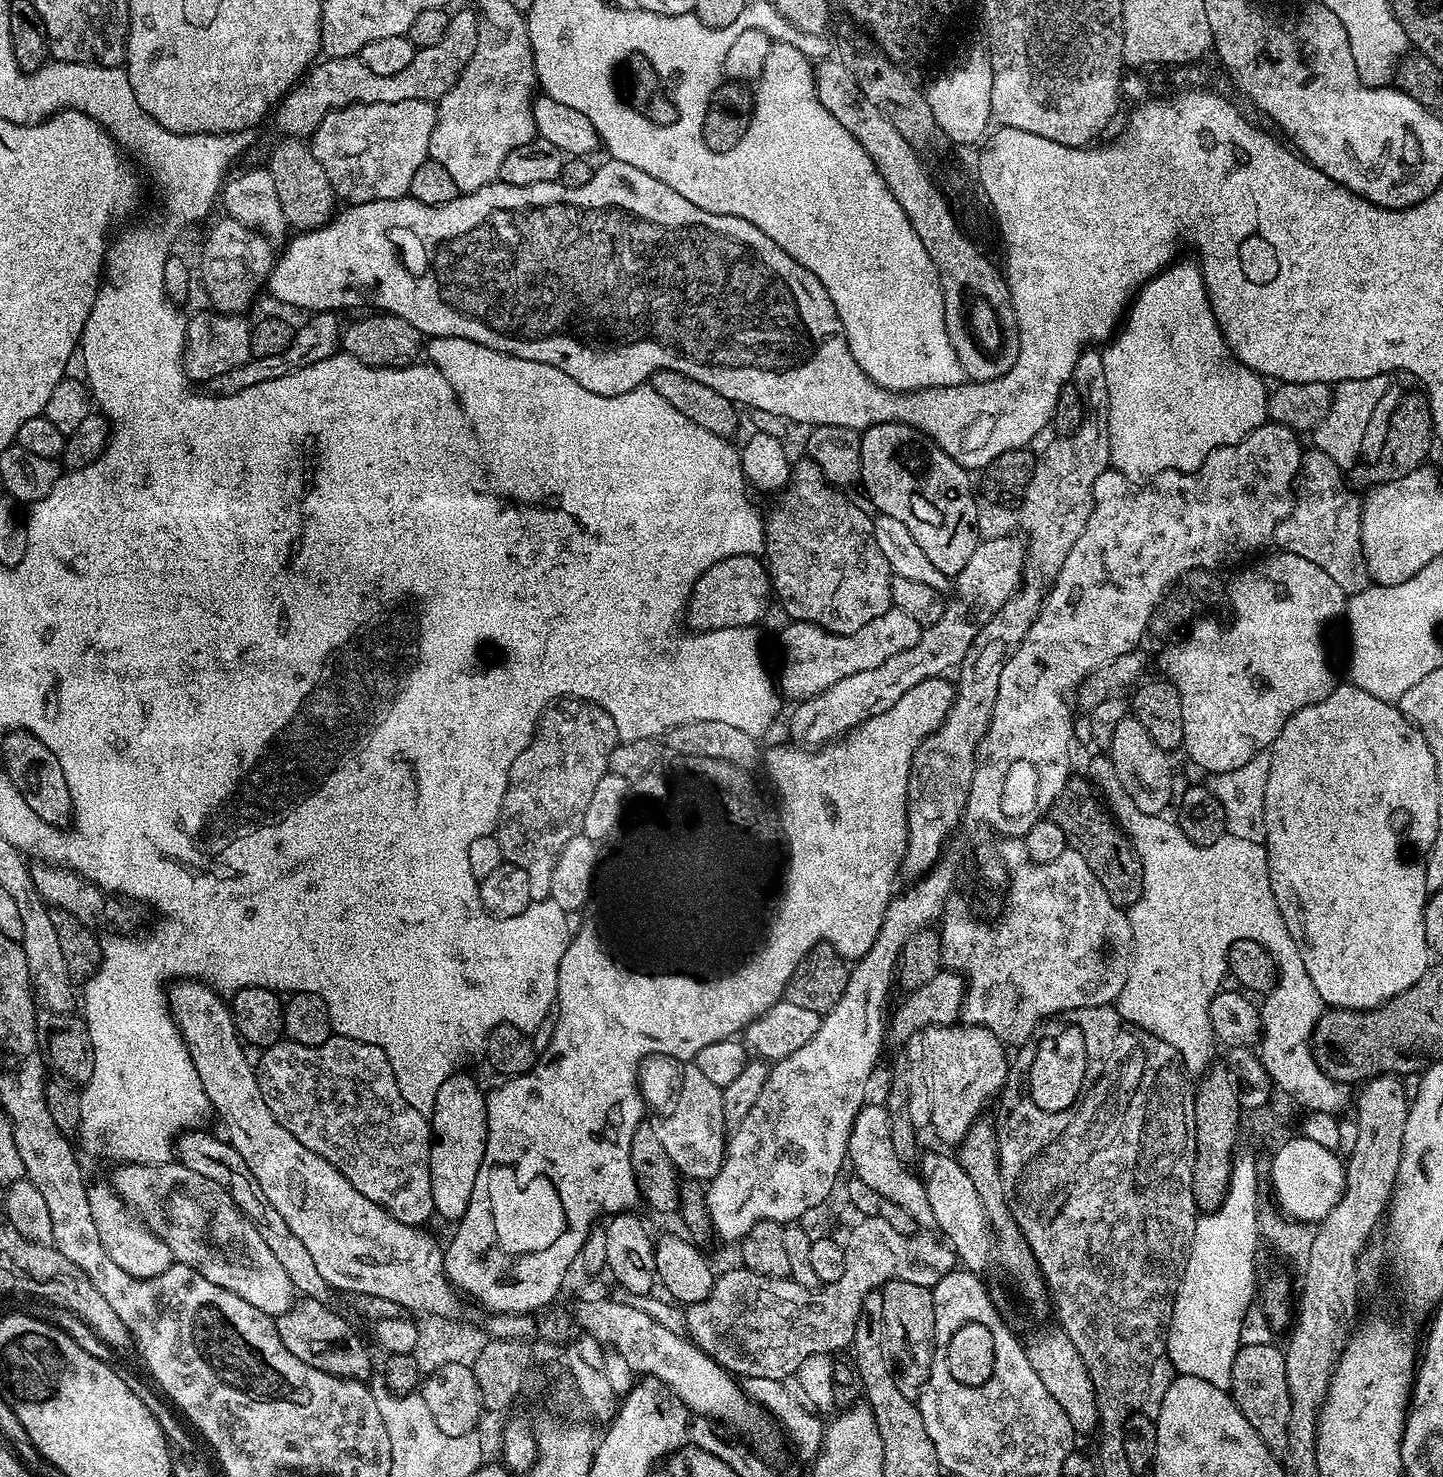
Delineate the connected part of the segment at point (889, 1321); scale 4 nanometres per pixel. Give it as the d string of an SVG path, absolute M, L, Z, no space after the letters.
M891 1280L879 1289L882 1294L882 1315L886 1317L887 1355L894 1369L898 1390L913 1402L919 1401L920 1391L928 1381L932 1365L934 1338L934 1298L931 1288L914 1286L914 1282Z

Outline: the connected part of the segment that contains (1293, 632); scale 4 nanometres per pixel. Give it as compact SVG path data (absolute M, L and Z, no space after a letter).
M1272 550L1269 556L1264 556L1257 564L1242 569L1233 578L1232 585L1229 583L1226 588L1226 600L1227 603L1232 603L1232 621L1229 624L1219 624L1216 620L1197 619L1187 629L1188 636L1182 637L1177 644L1170 645L1160 656L1160 668L1164 671L1161 673L1176 687L1182 698L1182 734L1184 735L1182 752L1185 752L1202 771L1206 772L1205 774L1238 770L1259 752L1269 751L1278 738L1282 726L1286 726L1286 722L1295 712L1314 702L1322 702L1338 684L1338 679L1336 680L1335 674L1332 673L1332 664L1328 661L1328 648L1324 645L1324 631L1327 630L1331 620L1336 620L1339 616L1341 619L1345 615L1346 597L1338 586L1338 582L1334 582L1334 578L1330 578L1330 574L1322 570L1322 566L1314 566L1314 562L1306 562L1306 558L1298 558L1298 554L1293 552Z

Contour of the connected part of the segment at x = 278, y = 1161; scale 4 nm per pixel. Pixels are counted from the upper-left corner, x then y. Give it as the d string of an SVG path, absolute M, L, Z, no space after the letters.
M180 978L167 989L166 1003L172 1015L176 1017L176 1025L180 1028L180 1035L184 1037L184 1045L188 1047L188 1053L194 1062L194 1070L198 1070L198 1078L202 1078L202 1088L206 1090L206 1098L212 1104L212 1111L217 1117L220 1115L220 1120L224 1123L225 1130L228 1131L226 1133L228 1143L234 1146L234 1150L238 1150L238 1154L242 1154L246 1166L250 1166L250 1174L254 1174L254 1178L258 1178L258 1186L262 1186L262 1194L266 1194L266 1198L270 1198L270 1206L274 1206L274 1210L278 1210L278 1214L282 1214L282 1218L286 1218L286 1226L290 1226L290 1230L294 1230L294 1238L298 1238L298 1242L302 1242L302 1246L306 1246L310 1258L314 1258L314 1266L318 1266L318 1274L322 1274L322 1278L326 1278L326 1282L333 1290L340 1291L341 1288L344 1292L352 1292L351 1294L390 1298L390 1302L398 1302L402 1310L408 1311L409 1308L412 1312L418 1312L417 1314L451 1317L451 1312L456 1308L458 1292L448 1275L444 1273L446 1252L442 1244L439 1244L430 1233L424 1232L428 1230L423 1227L404 1224L401 1220L396 1220L384 1209L383 1204L376 1204L370 1198L366 1198L366 1194L358 1194L358 1190L354 1190L352 1183L333 1164L326 1162L326 1158L314 1154L314 1150L306 1150L306 1146L302 1146L302 1142L298 1142L298 1138L294 1138L294 1134L290 1134L290 1130L286 1130L286 1126L282 1126L282 1122L278 1122L278 1118L274 1118L270 1106L266 1106L266 1098L260 1089L257 1069L254 1067L253 1061L249 1060L245 1045L236 1035L236 1023L232 1020L232 1010L226 1003L225 997L215 988L199 980Z

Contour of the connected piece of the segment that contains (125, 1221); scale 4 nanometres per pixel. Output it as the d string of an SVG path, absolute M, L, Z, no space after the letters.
M104 1182L96 1185L93 1183L88 1190L88 1201L90 1218L94 1218L94 1226L98 1230L102 1250L106 1250L106 1254L114 1258L114 1263L122 1266L122 1270L126 1270L126 1274L143 1280L154 1278L174 1263L170 1246L166 1246L162 1238L155 1236L144 1225L143 1219L125 1204L121 1196L116 1195L111 1183Z

